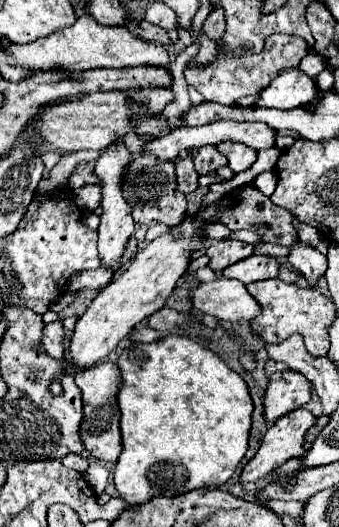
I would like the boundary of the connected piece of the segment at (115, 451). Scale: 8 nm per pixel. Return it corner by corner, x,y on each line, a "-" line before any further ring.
101,362
79,370
75,374
75,384
83,392
83,420
81,420
81,442
89,454
101,462
117,462
121,456
121,432
119,432
119,406
117,406
117,390
119,390
119,370
113,362

